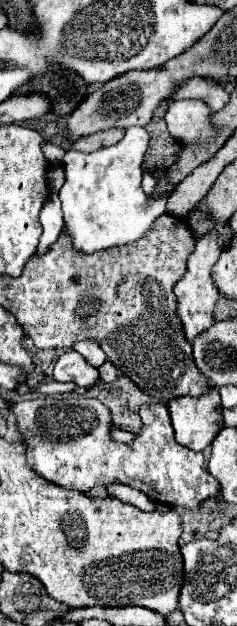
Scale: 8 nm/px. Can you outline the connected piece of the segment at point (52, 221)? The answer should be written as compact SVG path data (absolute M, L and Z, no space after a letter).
M57 195L49 197L45 207L41 209L41 225L43 225L43 235L35 253L37 257L41 253L47 253L47 249L51 249L51 245L57 241L57 237L63 231L63 213L61 213L61 203Z

